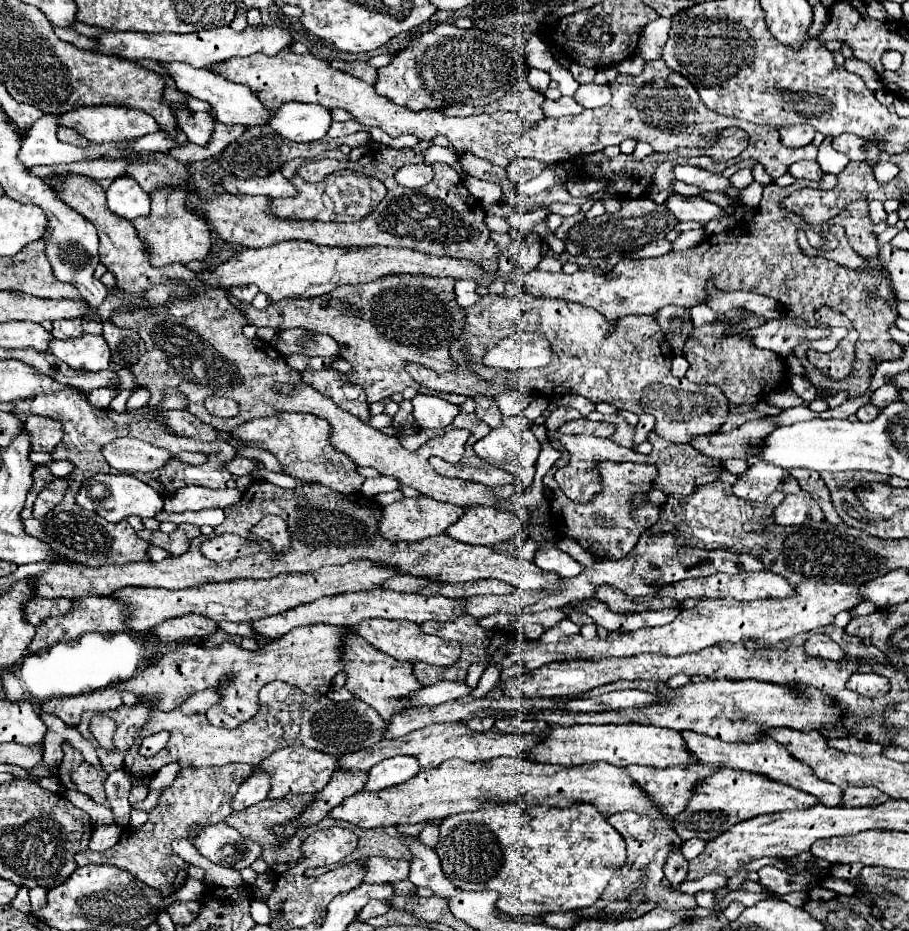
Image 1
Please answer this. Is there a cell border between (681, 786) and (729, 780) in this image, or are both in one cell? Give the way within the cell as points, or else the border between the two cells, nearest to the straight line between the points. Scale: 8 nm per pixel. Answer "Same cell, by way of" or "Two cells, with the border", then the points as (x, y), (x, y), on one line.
Two cells, with the border (671, 819), (675, 818), (680, 812), (684, 812), (688, 800), (692, 797), (692, 788), (695, 788), (695, 785), (700, 780), (706, 779), (717, 769)

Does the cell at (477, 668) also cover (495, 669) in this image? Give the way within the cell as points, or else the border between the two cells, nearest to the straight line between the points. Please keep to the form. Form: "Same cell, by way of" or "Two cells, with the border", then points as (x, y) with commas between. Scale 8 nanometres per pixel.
Two cells, with the border (472, 691), (478, 687), (477, 685), (479, 683), (479, 680), (488, 666)

